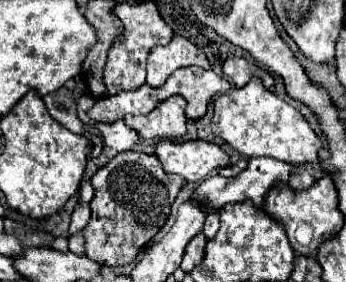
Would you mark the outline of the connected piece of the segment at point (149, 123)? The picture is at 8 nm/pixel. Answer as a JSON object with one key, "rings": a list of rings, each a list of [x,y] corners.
{"rings":[[[169,97],[167,101],[159,103],[157,109],[153,109],[149,115],[133,117],[125,115],[125,123],[137,131],[139,139],[179,139],[185,135],[185,99],[181,97]]]}

